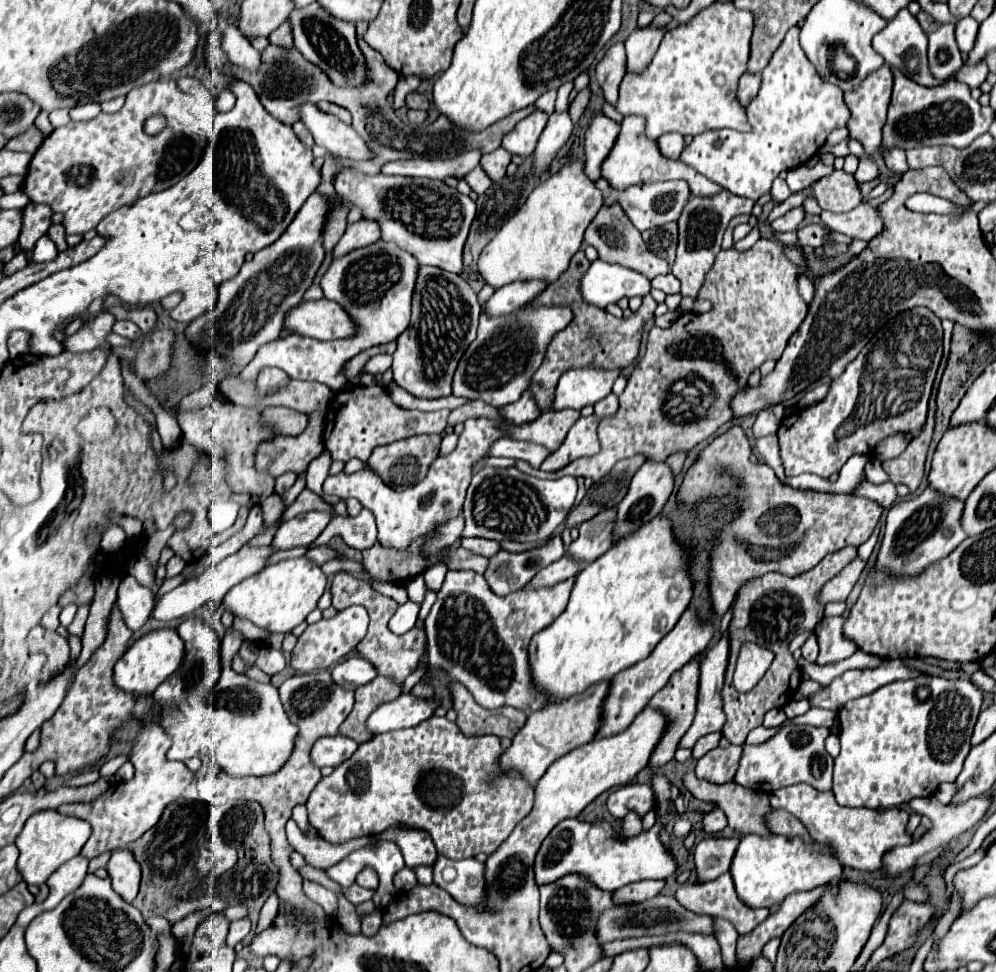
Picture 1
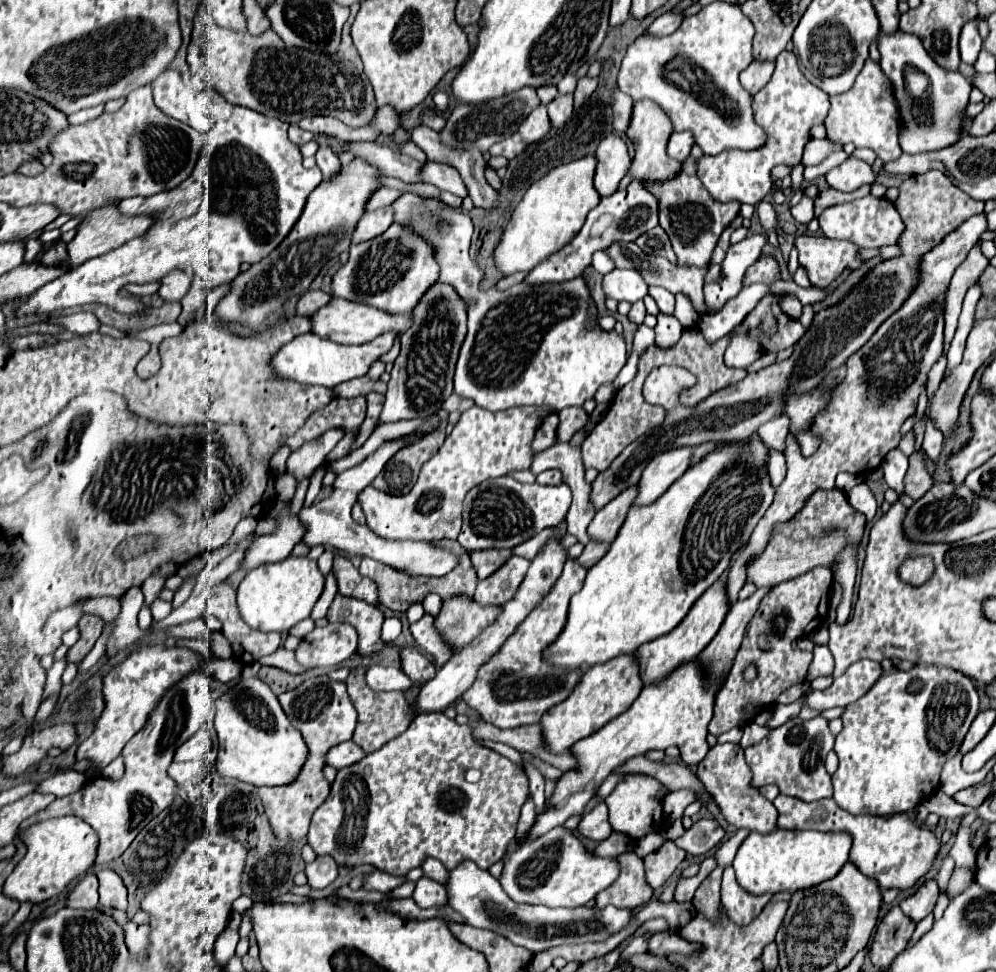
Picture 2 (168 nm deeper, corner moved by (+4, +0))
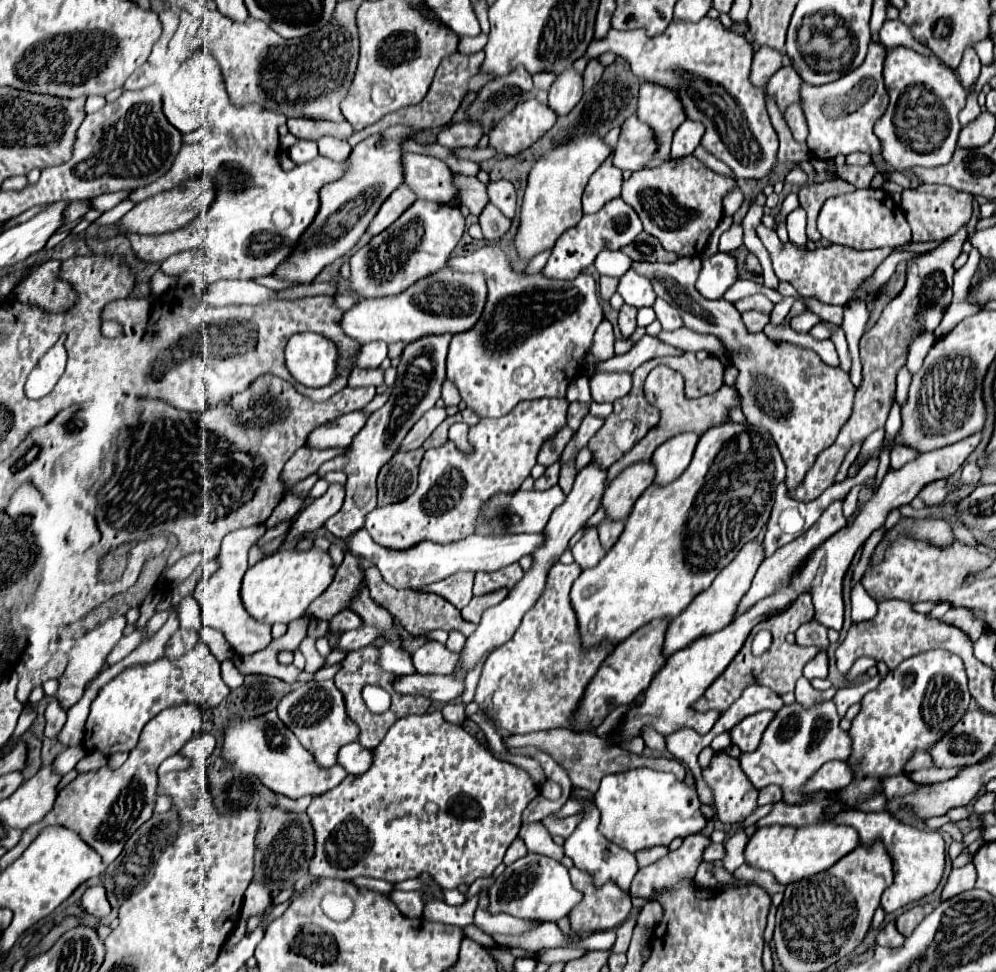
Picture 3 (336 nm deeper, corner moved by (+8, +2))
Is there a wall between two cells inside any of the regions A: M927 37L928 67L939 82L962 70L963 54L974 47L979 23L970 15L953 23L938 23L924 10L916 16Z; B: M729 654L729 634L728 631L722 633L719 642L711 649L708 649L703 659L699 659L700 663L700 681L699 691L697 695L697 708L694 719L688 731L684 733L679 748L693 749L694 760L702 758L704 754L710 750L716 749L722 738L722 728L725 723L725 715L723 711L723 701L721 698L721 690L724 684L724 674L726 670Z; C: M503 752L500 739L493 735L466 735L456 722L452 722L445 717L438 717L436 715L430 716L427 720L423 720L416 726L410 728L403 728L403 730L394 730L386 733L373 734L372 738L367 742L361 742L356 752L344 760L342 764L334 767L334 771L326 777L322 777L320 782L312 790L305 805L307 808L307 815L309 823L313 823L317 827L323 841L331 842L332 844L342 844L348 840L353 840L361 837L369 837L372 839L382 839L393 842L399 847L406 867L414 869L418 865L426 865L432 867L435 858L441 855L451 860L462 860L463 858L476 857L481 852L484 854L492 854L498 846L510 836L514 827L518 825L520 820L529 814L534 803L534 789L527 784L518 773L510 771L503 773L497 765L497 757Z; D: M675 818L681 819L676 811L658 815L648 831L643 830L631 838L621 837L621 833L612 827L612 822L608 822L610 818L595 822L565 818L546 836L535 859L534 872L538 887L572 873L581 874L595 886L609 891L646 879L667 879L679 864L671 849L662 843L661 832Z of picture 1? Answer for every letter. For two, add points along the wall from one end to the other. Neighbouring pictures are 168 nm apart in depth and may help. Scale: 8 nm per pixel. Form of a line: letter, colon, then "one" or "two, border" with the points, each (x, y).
A: two, border (954, 24), (954, 38), (958, 48), (963, 53)
B: two, border (720, 732), (705, 733), (694, 744), (693, 748)
C: two, border (378, 838), (390, 825), (401, 824), (417, 827), (423, 829), (429, 835), (438, 854)
D: one

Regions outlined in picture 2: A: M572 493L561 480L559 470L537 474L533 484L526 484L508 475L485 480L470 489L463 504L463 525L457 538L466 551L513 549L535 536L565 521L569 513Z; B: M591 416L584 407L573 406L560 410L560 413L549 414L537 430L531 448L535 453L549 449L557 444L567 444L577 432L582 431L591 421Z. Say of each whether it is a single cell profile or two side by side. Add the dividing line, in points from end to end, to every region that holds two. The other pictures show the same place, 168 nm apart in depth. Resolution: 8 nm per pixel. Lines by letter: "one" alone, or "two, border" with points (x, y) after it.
A: two, border (535, 483), (544, 485), (562, 483)
B: two, border (559, 413), (556, 429), (558, 443)

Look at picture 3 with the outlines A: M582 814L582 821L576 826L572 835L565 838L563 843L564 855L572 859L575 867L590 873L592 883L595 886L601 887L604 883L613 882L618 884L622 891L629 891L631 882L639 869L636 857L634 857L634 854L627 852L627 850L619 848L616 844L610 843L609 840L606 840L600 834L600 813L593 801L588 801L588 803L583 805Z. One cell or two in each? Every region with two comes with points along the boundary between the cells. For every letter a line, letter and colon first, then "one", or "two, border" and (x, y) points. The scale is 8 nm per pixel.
A: one

